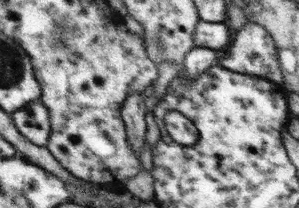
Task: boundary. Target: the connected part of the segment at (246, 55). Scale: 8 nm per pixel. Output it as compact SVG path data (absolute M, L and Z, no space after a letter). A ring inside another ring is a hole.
M248 22L235 35L235 40L226 48L225 57L221 57L218 64L224 69L234 70L236 73L251 74L252 76L265 77L267 81L283 83L281 60L278 58L277 46L273 37L257 23Z

